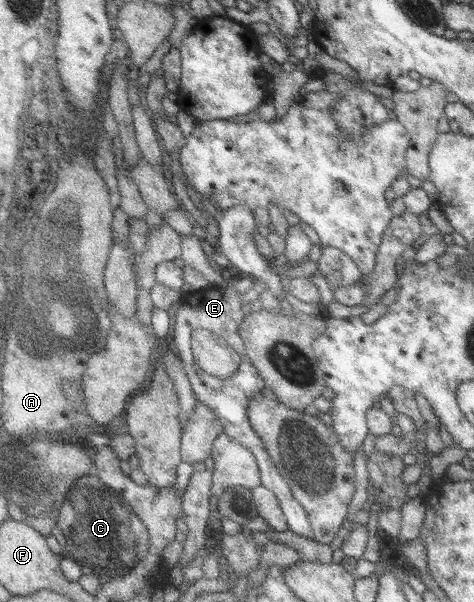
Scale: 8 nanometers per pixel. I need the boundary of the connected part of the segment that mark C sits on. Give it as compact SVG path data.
M93 473L79 477L65 493L62 504L56 521L56 527L61 530L66 540L62 555L79 564L83 571L95 576L103 576L103 580L114 579L125 575L146 555L149 542L146 528L121 501L117 492L105 486Z

